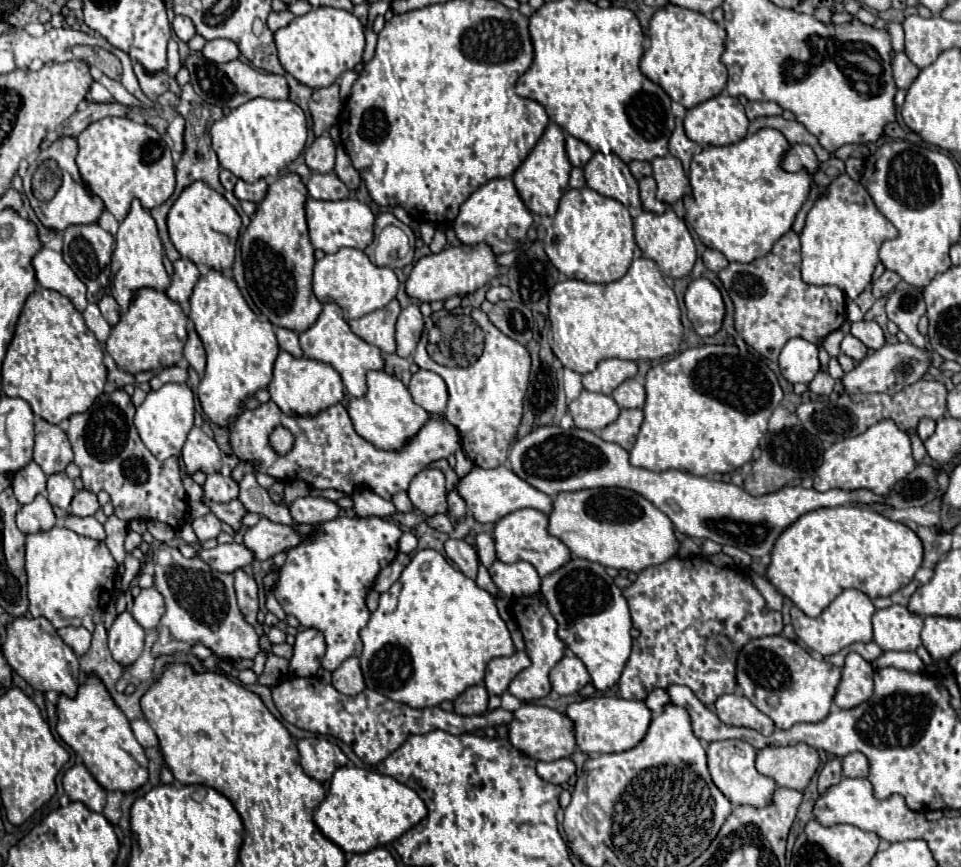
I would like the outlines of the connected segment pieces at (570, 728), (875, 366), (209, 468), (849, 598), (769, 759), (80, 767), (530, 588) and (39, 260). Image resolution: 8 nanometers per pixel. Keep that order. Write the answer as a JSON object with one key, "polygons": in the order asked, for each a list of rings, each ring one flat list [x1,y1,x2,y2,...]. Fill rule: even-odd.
{"polygons":[[[525,703,521,709,513,713,513,721,509,723,509,739,513,747,523,751,525,755,537,759,537,761,555,761,563,757,571,757,577,743,575,743,575,725,573,721,549,707,541,705,531,705]],[[895,343,895,345,883,345,879,351,867,355,859,365,855,365,853,371,845,373,841,377,841,383,845,387,845,393,897,393,901,387,907,387,909,383,919,381,929,369,929,351,917,349,911,343]],[[199,427,191,429,181,457,191,475,195,471,203,471,205,475,209,475,221,469,221,449]],[[845,589,819,617,807,617,799,607,791,607,791,625,797,633,797,637,815,653,819,655,833,655,841,651,843,647,849,647,853,643,867,643,873,639,873,629,871,629,871,617,875,613,875,607,871,599,857,591,857,589]],[[807,743,765,747,757,753,757,771,777,781,779,787,803,791,819,767,819,753]],[[83,763,73,765,63,775,63,789,71,801,79,801,91,811,101,813,105,807,107,791,93,779,93,775,85,769]],[[495,559,495,563,489,567,489,575,491,575,495,587,507,597,533,595,541,587,541,579,539,579,537,571,533,571,533,565,525,563,525,561,505,565,499,559]],[[43,247,33,257,33,267,35,267,37,281,39,281,41,287,59,291,61,295,71,299,71,303,75,305,77,311,81,311,81,313,85,311,85,307,87,307,87,299,85,299,87,287,75,275,75,271,65,263,61,253]]]}

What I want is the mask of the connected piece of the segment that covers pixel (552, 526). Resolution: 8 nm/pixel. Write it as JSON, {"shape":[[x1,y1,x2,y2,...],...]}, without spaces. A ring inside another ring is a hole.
{"shape":[[615,487,557,495,549,515,549,533,561,539,575,557,635,573,665,563,679,549,675,525,663,511,643,495]]}

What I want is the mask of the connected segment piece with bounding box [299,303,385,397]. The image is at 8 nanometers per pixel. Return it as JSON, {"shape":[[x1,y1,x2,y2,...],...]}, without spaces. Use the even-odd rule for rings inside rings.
{"shape":[[325,303,319,319,307,331,303,331,299,335,299,341,301,341,301,349,303,349,305,357,309,357,313,361,319,361,319,363,327,363,335,371,341,373,343,385,345,385,345,389,351,397,353,395,363,397,367,393,365,375,373,369,383,371,383,367,385,367,381,351,375,345,371,345,371,343,363,341,361,337,357,337,355,333,351,333,347,321,343,319,341,307,337,303]]}

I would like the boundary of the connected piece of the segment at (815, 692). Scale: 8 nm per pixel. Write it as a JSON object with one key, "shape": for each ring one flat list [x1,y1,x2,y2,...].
{"shape":[[775,635,775,637,761,637,749,641,739,657,737,657,737,683,743,689,745,697,765,715,769,715,775,721,777,729,791,729,795,723,819,723,829,715,833,697,837,693,841,681,841,669,835,667,833,663,827,663,823,659,811,657,801,645,795,641,789,641,785,635]]}

